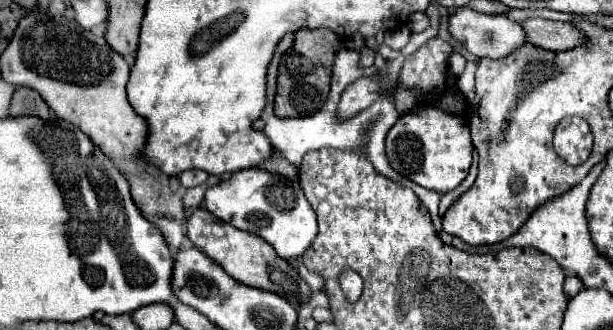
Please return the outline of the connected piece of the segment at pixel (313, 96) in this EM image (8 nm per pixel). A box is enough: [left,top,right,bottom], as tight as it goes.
[275,29,343,117]

